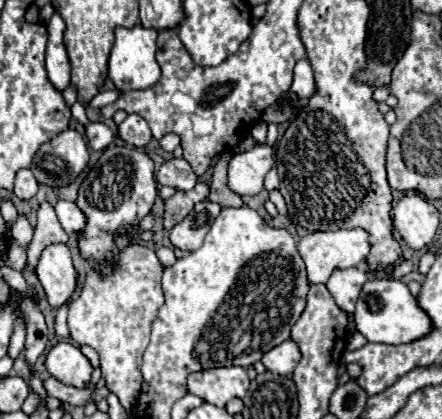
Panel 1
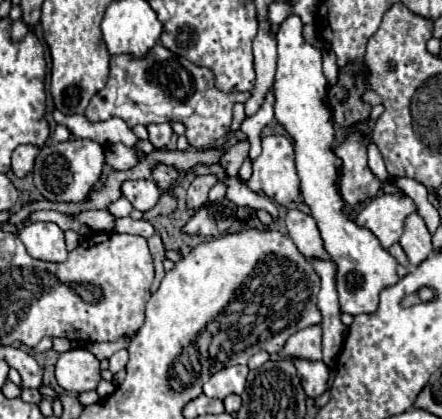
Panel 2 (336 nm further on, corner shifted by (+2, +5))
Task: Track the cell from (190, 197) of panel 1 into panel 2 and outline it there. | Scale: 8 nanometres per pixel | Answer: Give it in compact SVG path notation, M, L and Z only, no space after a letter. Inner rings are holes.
M206 175L206 177L194 177L194 181L190 183L188 187L188 195L186 195L186 201L188 201L188 207L190 209L198 209L202 203L206 203L208 199L208 191L216 185L214 177Z

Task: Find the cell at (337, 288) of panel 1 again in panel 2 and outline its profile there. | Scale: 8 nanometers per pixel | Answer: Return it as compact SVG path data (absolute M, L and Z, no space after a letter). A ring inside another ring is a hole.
M290 209L286 213L286 229L288 229L288 237L296 243L298 251L304 257L322 257L326 261L330 259L330 257L326 257L316 221L308 213L298 211L298 209Z

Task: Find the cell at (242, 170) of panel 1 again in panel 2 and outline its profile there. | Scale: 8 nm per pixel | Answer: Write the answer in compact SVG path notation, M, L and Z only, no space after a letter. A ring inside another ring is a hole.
M270 135L262 139L262 153L252 165L254 173L248 187L256 193L266 193L280 205L300 201L298 175L294 167L294 147L284 135Z

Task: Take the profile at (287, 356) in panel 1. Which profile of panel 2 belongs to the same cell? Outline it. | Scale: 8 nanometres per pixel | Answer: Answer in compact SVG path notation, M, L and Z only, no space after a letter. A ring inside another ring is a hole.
M312 325L294 333L290 341L286 341L280 357L302 357L308 361L322 359L322 327Z

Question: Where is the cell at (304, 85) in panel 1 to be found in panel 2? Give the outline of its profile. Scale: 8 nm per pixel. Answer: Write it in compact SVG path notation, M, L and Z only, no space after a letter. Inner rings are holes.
M374 143L368 145L368 165L370 165L372 173L374 173L380 181L386 183L386 179L388 179L388 171L386 171L386 167L384 167L384 159L382 159L382 155L380 155L380 151L378 151L378 147L376 147Z

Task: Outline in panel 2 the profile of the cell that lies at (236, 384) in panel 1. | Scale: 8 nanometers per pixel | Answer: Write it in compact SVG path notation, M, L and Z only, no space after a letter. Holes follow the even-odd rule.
M246 365L226 367L226 369L218 371L216 375L212 375L208 379L208 383L204 383L204 395L214 397L214 399L224 399L232 393L240 395L246 385L246 375L248 375Z

